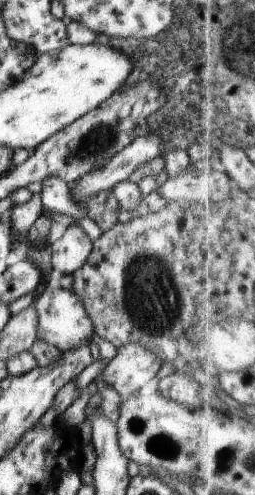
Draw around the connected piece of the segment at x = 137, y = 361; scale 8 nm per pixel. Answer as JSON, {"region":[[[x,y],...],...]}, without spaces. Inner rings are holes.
{"region":[[[137,342],[122,345],[117,351],[114,359],[110,361],[102,373],[104,382],[116,390],[124,401],[139,393],[145,384],[156,377],[164,361],[155,352]]]}

